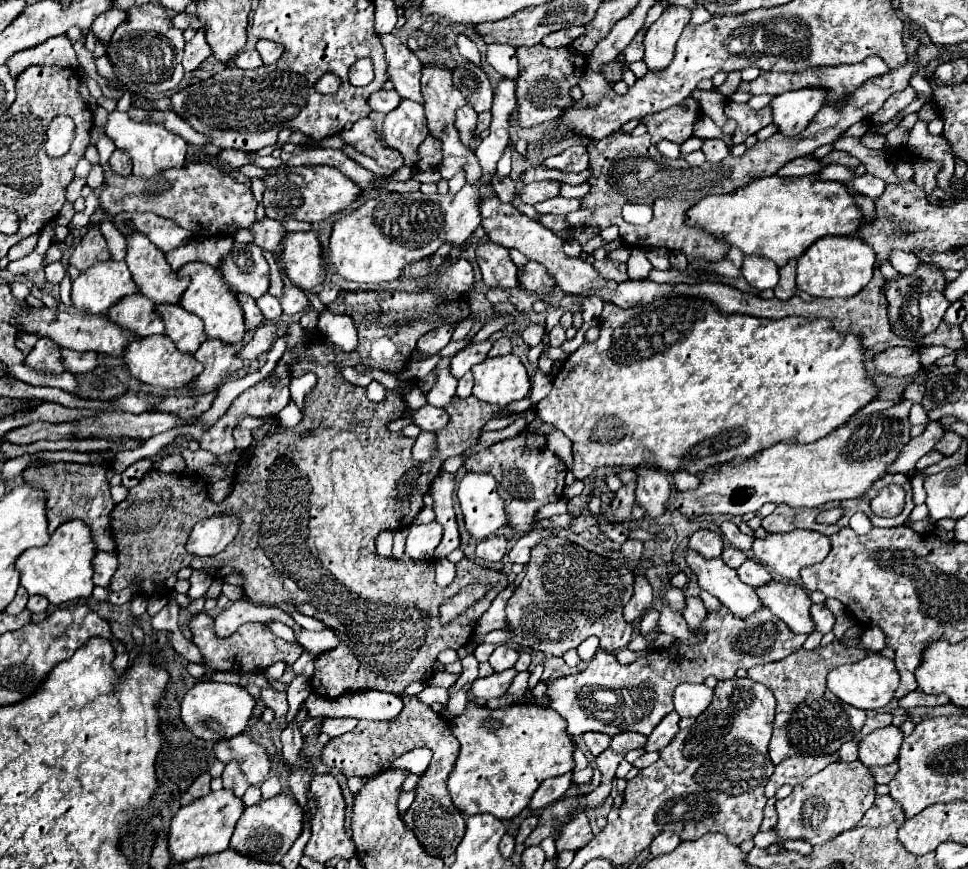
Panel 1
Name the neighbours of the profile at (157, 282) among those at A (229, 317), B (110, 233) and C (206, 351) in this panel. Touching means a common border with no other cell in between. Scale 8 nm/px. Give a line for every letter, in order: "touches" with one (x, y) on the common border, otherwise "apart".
A: touches (186, 287)
B: touches (126, 249)
C: apart

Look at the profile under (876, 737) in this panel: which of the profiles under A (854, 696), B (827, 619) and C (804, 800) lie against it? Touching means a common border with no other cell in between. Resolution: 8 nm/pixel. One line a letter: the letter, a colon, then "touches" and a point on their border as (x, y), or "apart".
A: apart
B: apart
C: touches (862, 763)

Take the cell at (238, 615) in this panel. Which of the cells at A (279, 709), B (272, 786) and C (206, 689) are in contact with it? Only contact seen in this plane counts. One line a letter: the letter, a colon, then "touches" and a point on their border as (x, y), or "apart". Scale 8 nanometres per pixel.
A: apart
B: apart
C: apart

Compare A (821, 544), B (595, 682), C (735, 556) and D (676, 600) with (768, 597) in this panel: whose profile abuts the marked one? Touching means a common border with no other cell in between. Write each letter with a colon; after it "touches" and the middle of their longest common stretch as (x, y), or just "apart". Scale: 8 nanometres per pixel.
A: touches (791, 581)
B: touches (783, 621)
C: apart
D: apart

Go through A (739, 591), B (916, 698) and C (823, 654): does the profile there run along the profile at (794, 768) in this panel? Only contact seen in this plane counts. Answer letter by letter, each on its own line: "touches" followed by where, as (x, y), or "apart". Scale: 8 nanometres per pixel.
A: apart
B: apart
C: touches (805, 755)

